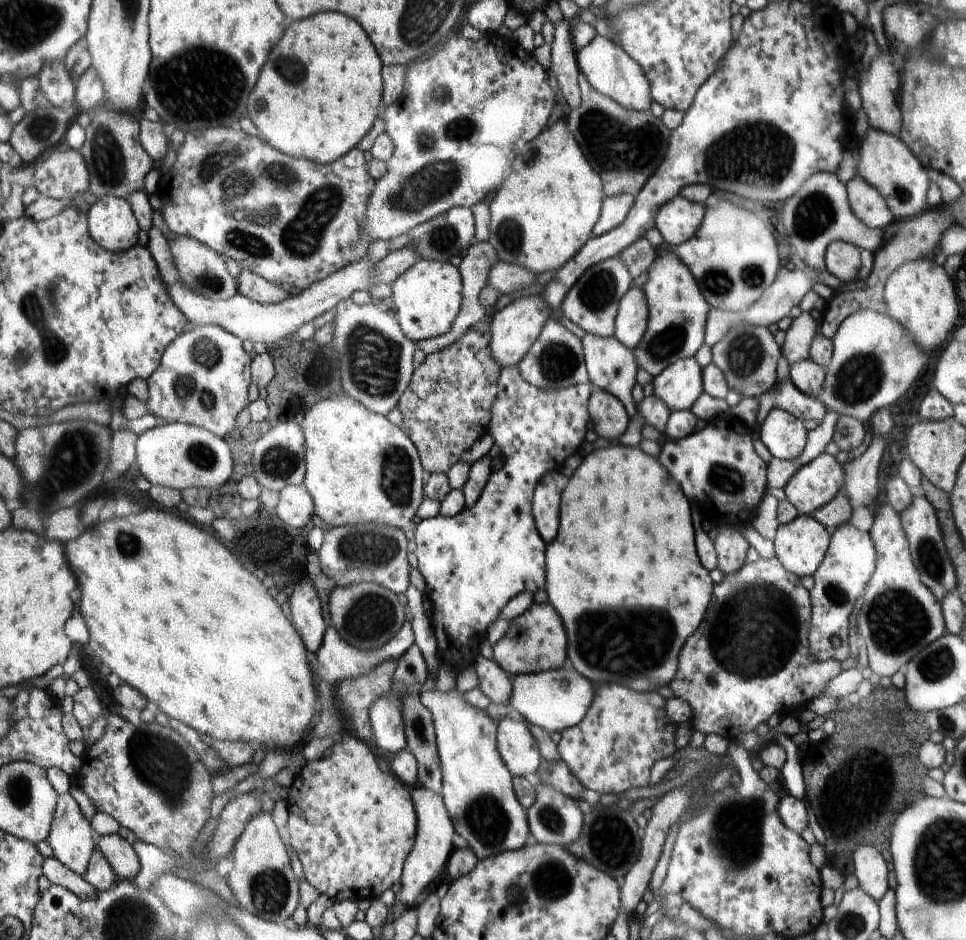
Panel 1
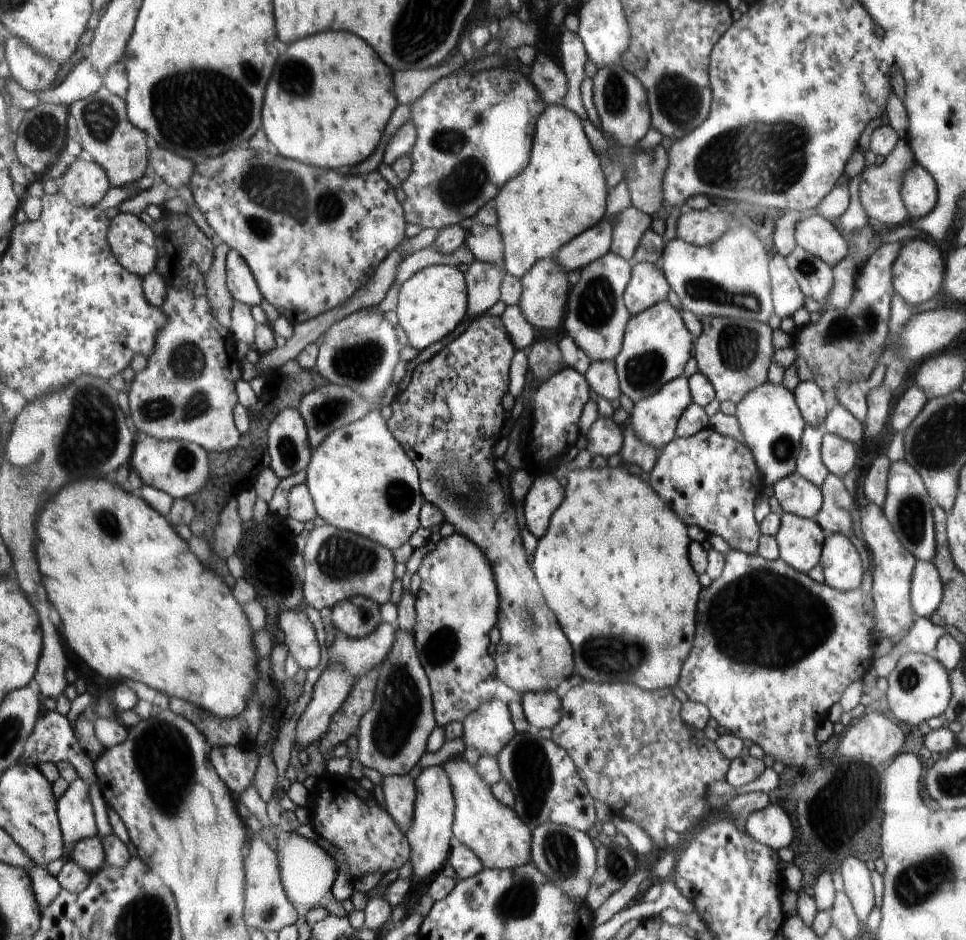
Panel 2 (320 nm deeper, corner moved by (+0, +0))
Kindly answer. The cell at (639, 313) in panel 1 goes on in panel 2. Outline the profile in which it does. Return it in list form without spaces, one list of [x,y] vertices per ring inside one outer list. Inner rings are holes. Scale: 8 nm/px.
[[[633,262],[632,279],[625,289],[625,305],[630,314],[636,315],[668,299],[668,278],[661,272],[659,264]]]

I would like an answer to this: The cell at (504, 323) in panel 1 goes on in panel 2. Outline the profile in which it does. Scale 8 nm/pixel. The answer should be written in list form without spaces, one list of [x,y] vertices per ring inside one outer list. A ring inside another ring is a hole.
[[[542,259],[534,268],[521,279],[524,290],[518,304],[524,319],[535,329],[554,330],[562,322],[562,310],[569,302],[568,280],[566,272],[552,259]]]

